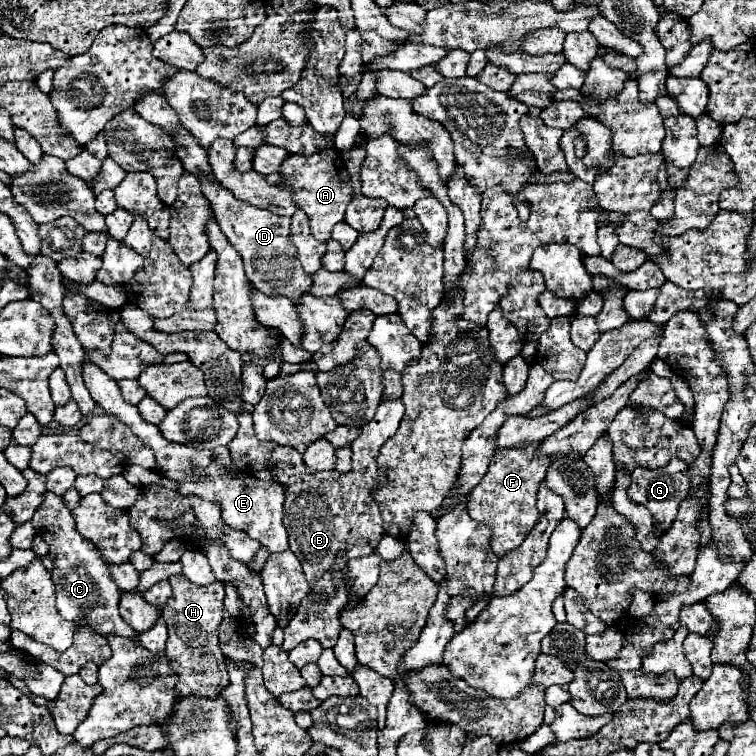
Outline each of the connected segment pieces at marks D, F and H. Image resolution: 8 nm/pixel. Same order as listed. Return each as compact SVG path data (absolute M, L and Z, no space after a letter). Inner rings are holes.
M217 182L203 184L203 196L209 200L223 234L229 238L231 246L241 254L245 264L245 274L251 280L253 288L273 298L285 296L293 304L297 304L299 298L307 294L309 288L313 286L313 278L301 268L301 262L297 260L297 250L289 240L291 218L275 216L273 212L239 202L231 192L227 192Z
M529 442L525 448L503 448L493 456L487 474L483 476L477 490L471 492L467 510L469 516L487 524L491 528L491 548L497 556L503 556L509 550L515 550L527 534L539 522L539 510L535 506L535 494L545 478L549 456L535 456L539 442Z
M180 574L171 576L168 581L171 582L173 596L165 604L161 616L169 628L165 656L173 672L179 676L177 700L187 696L215 698L221 694L223 688L229 686L225 656L217 640L217 626L221 624L221 616L223 616L225 586L221 582L213 582L209 586L197 586L191 584L187 576Z

